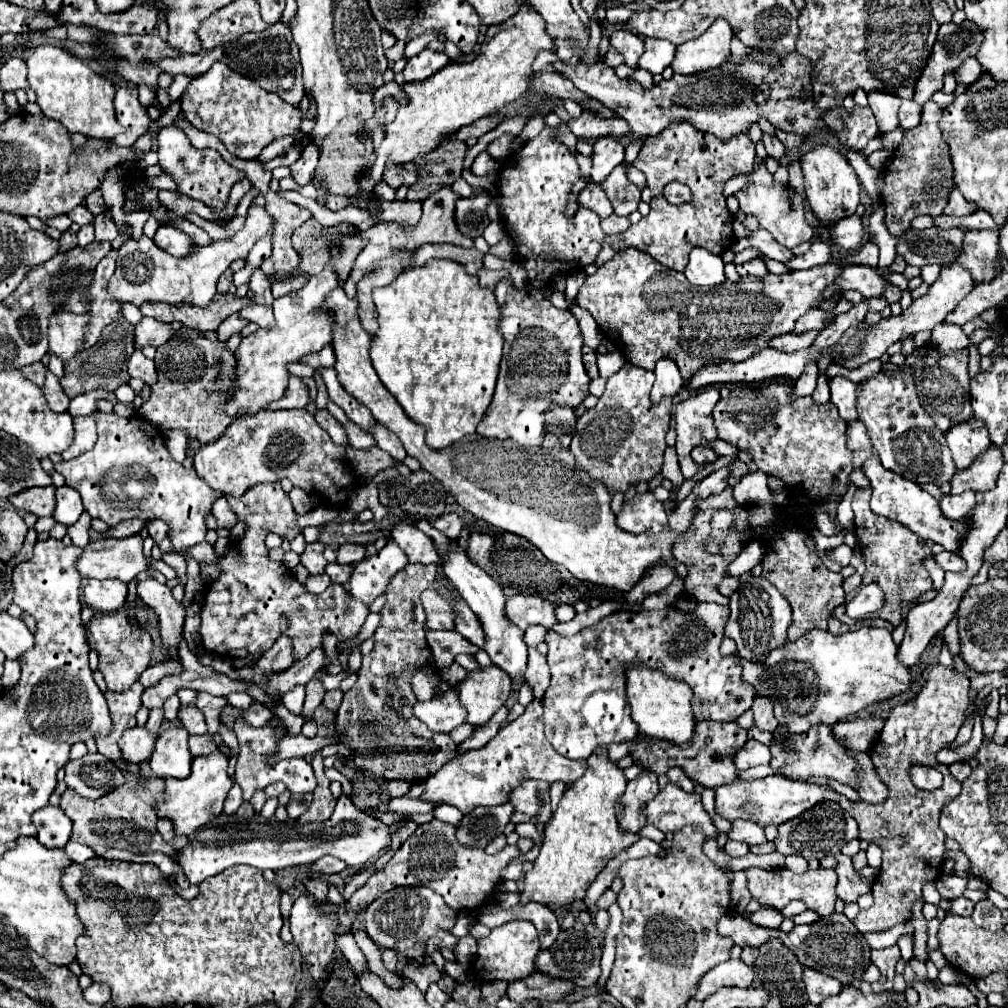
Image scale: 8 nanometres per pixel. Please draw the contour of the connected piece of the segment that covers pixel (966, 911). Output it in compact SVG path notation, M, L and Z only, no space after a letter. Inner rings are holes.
M958 897L958 899L952 899L950 901L950 913L954 915L960 915L960 917L970 917L972 911L974 911L974 903L966 897Z

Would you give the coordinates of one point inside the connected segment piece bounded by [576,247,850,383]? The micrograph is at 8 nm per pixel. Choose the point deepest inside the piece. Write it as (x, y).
(649, 312)

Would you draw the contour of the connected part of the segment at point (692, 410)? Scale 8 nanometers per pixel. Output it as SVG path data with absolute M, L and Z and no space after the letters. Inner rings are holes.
M706 387L700 389L696 395L688 397L686 401L680 401L674 411L674 421L676 421L676 451L680 459L680 469L684 473L684 479L692 479L698 475L698 471L714 465L714 463L696 463L690 457L690 451L698 445L710 447L716 435L714 419L712 419L712 409L718 403L720 393L716 387Z

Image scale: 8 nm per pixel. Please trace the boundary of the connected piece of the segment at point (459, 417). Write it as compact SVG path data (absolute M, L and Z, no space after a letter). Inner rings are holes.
M430 259L424 267L410 269L398 275L392 285L374 291L374 303L380 329L370 349L372 365L406 415L426 427L426 443L432 449L444 449L464 435L474 433L492 403L504 343L498 331L500 305L496 303L494 291L482 289L478 275L468 275L460 263Z

